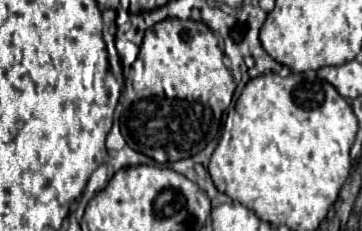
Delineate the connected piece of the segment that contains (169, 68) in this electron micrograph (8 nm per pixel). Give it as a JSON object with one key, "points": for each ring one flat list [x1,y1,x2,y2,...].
{"points":[[163,19,145,31,139,57,125,81,119,101,121,133,131,149,157,163,191,157,219,133,221,115,229,107,233,91,235,81,223,63,223,51,213,31,201,21]]}

